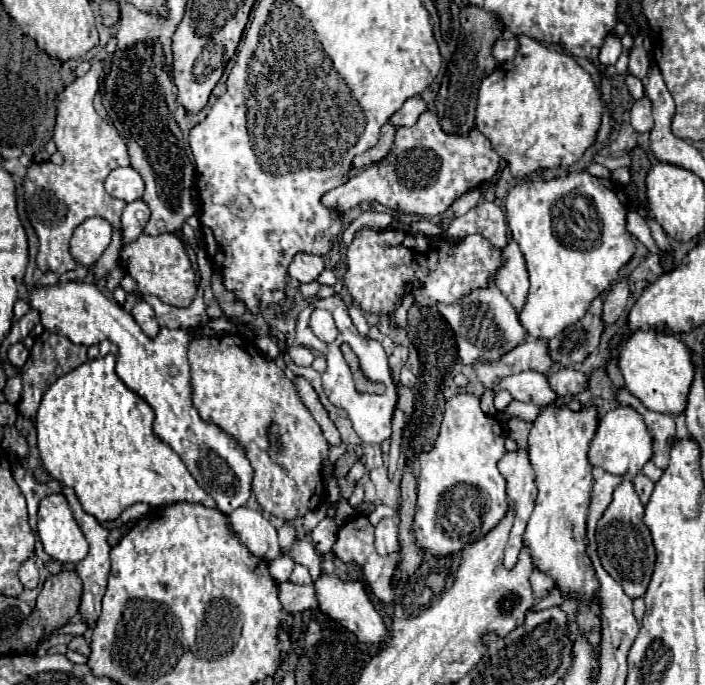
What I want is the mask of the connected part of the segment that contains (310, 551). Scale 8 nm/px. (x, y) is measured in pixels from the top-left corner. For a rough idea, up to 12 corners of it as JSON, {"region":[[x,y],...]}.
{"region":[[301,540],[293,546],[293,560],[317,578],[321,562],[315,548]]}

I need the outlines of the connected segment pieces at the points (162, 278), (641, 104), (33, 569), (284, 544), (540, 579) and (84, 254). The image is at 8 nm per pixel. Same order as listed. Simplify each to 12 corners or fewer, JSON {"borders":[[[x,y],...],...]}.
{"borders":[[[141,234],[121,268],[139,292],[187,308],[195,272],[175,234]],[[651,100],[633,102],[631,124],[637,132],[653,130]],[[33,558],[19,568],[19,580],[25,588],[39,584],[39,568]],[[291,522],[279,526],[281,554],[289,554],[297,540],[297,530]],[[539,568],[531,574],[531,586],[537,600],[551,590],[553,578]],[[85,220],[71,238],[71,254],[91,266],[109,246],[113,226]]]}

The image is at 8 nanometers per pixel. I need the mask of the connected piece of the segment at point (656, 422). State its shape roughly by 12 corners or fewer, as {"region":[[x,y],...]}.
{"region":[[627,390],[619,404],[633,406],[653,436],[653,462],[661,470],[669,464],[675,442],[675,422],[669,414],[647,410]]}

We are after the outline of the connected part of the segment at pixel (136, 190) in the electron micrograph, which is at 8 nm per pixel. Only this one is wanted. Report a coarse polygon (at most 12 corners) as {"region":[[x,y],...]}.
{"region":[[131,166],[113,170],[105,190],[125,202],[143,196],[145,182]]}

